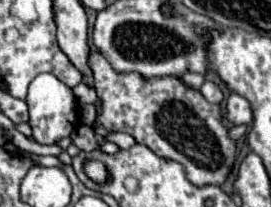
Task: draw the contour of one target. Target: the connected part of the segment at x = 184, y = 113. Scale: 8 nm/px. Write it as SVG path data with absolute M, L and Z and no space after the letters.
M92 49L88 65L94 73L94 91L102 101L102 113L96 125L108 131L124 131L150 147L158 157L186 165L192 183L222 185L234 165L234 141L228 137L228 127L222 123L220 105L206 103L200 91L188 87L176 77L142 79L138 73L116 73L98 51Z

